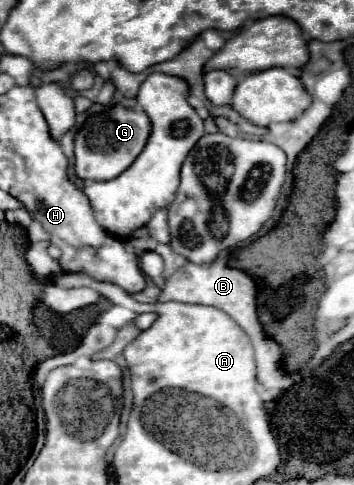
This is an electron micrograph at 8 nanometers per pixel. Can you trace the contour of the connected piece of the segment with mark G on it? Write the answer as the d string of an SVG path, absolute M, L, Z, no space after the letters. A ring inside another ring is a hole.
M118 105L114 109L90 117L78 131L74 141L76 175L86 181L108 181L118 177L140 155L140 151L148 143L150 133L152 133L152 123L144 111L128 111Z

